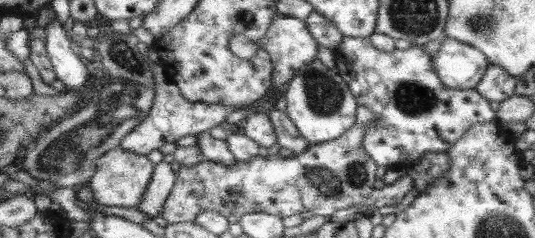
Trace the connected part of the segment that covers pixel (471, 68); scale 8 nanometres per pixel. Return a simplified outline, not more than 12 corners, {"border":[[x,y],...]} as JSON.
{"border":[[448,38],[432,67],[451,89],[475,89],[489,66],[470,44]]}

